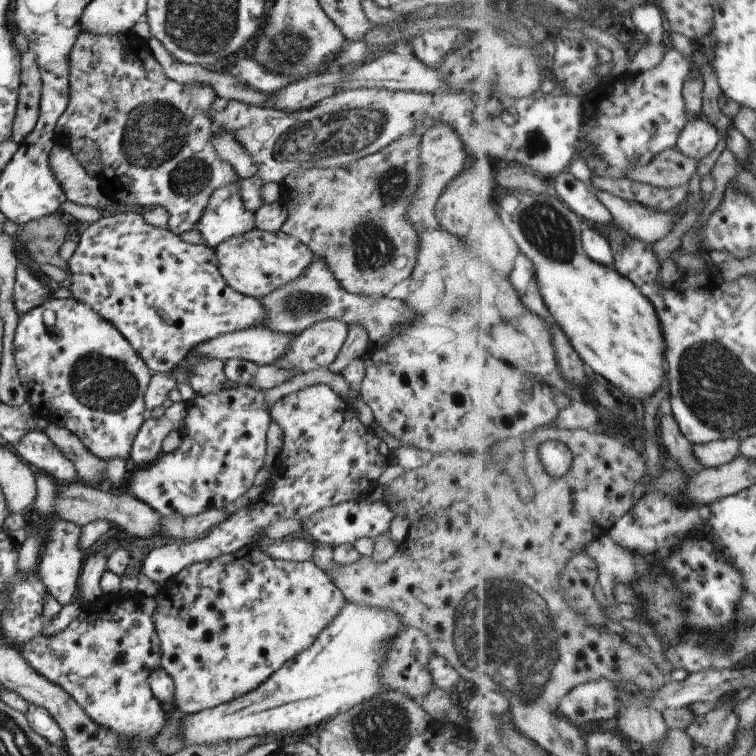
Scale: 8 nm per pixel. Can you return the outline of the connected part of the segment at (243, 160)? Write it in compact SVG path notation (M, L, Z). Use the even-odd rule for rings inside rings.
M218 127L215 129L211 144L214 146L212 151L222 162L234 168L234 174L240 180L252 178L258 172L256 161L238 135Z

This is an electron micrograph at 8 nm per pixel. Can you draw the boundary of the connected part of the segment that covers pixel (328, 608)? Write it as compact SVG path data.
M253 545L237 554L192 564L158 587L154 626L160 636L161 666L174 682L174 704L183 714L214 708L256 690L285 662L314 644L346 604L342 592L314 561L274 559Z

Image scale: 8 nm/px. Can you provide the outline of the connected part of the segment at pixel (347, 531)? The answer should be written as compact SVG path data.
M364 497L341 502L332 508L318 510L302 519L302 532L306 532L313 542L335 548L340 545L353 545L358 539L364 537L376 538L384 532L388 532L392 526L394 512L384 501L370 504Z

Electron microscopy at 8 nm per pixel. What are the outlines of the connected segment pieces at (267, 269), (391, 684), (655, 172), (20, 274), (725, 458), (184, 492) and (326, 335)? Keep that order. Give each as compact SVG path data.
M253 227L248 232L231 236L214 248L215 259L224 280L236 292L260 300L274 292L274 288L286 286L310 266L313 252L282 232L271 233Z
M404 628L390 638L394 638L394 640L392 640L390 650L386 654L388 660L380 670L380 680L387 689L401 690L414 700L421 702L428 692L435 690L430 670L428 670L430 656L434 653L432 646L430 646L430 640L417 628Z
M677 146L662 152L652 164L644 168L630 170L630 177L635 181L658 187L678 188L691 184L696 175L696 158L686 156Z
M22 262L16 268L15 278L13 301L18 316L22 316L30 309L36 308L40 303L52 296L48 286L40 278L36 278L34 272L28 270L28 266L24 266Z
M732 437L710 444L696 444L694 452L703 467L718 468L738 459L743 452L743 440Z
M230 386L219 393L196 395L185 402L186 420L180 430L182 443L174 452L161 453L148 466L130 466L126 476L126 489L134 497L149 504L161 516L194 516L210 509L221 509L228 502L244 495L254 484L254 476L264 467L266 432L271 416L265 403L266 391L250 386Z
M328 319L309 326L296 335L286 354L274 362L274 366L284 368L288 372L303 373L319 368L328 368L340 354L342 345L348 336L349 326L339 319Z

